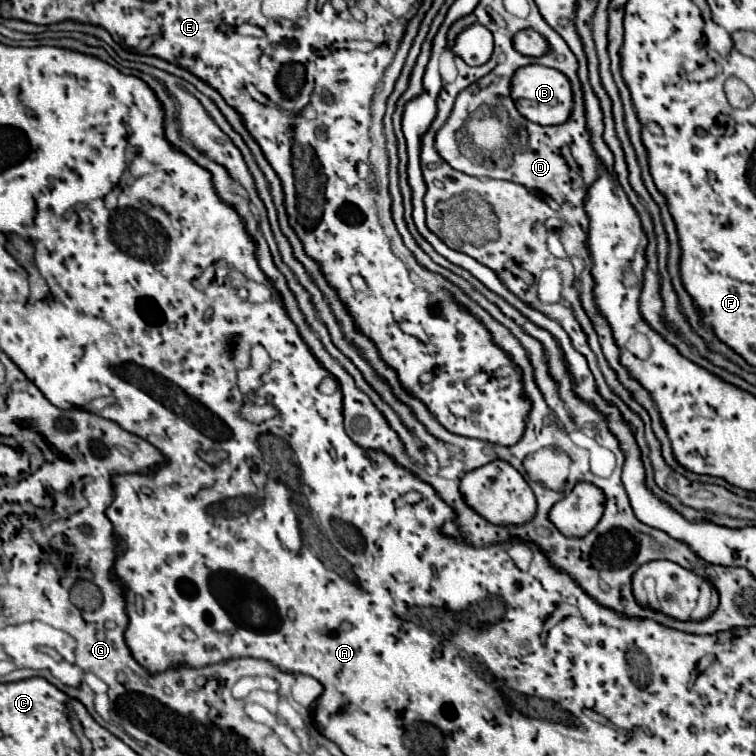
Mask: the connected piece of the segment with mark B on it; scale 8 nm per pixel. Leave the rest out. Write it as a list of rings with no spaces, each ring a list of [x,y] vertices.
[[[538,64],[524,66],[514,74],[512,98],[522,116],[526,116],[528,120],[542,124],[542,126],[564,124],[572,116],[572,108],[574,108],[574,94],[572,94],[570,80],[560,70],[548,68],[548,66],[538,66]]]

